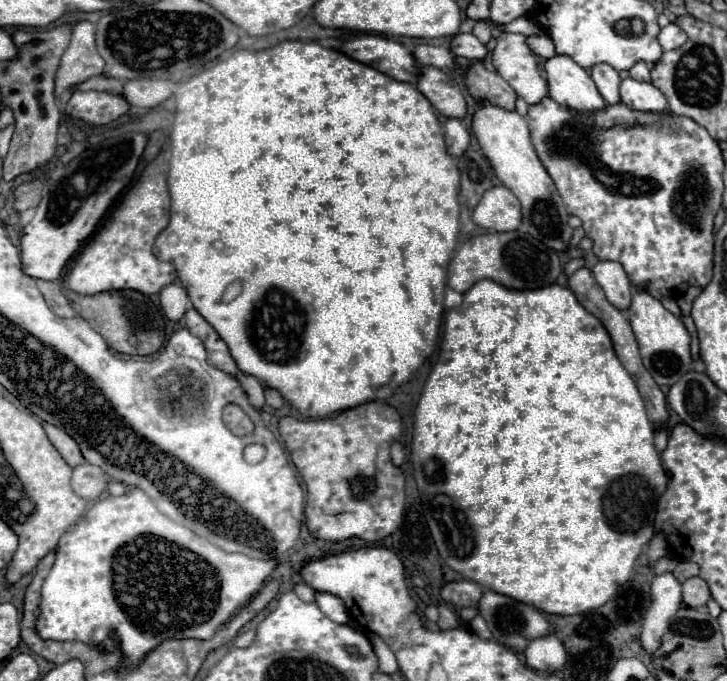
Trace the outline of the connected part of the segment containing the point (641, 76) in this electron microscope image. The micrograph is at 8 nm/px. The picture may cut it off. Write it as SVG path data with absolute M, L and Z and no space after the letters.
M637 62L637 64L629 70L629 76L635 78L635 80L647 82L647 80L649 80L649 64L647 64L647 62Z

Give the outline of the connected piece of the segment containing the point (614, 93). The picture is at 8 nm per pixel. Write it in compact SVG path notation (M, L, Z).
M595 64L589 72L603 100L607 104L617 104L619 102L619 72L611 68L609 64Z

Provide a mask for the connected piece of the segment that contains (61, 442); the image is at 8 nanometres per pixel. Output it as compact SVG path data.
M45 424L45 432L49 436L49 440L53 442L53 446L59 450L59 454L63 456L63 460L69 464L69 466L79 466L83 464L83 454L79 452L79 444L75 444L75 440L71 436L67 436L67 432L63 432L61 428L57 426L51 426L51 424Z

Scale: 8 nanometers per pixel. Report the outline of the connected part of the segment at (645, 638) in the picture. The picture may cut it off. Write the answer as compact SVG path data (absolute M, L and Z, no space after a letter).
M673 574L655 576L651 582L651 606L645 614L641 644L651 654L657 650L671 616L681 608L681 584Z

